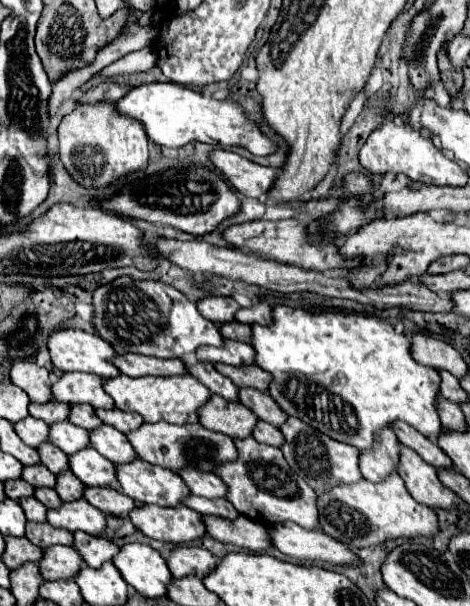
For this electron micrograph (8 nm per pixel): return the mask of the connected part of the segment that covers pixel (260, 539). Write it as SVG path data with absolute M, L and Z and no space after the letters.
M203 516L201 520L205 532L219 542L235 544L239 548L247 548L249 552L263 552L271 544L265 526L259 522L251 522L251 518L247 516L237 516L235 520L219 516Z

